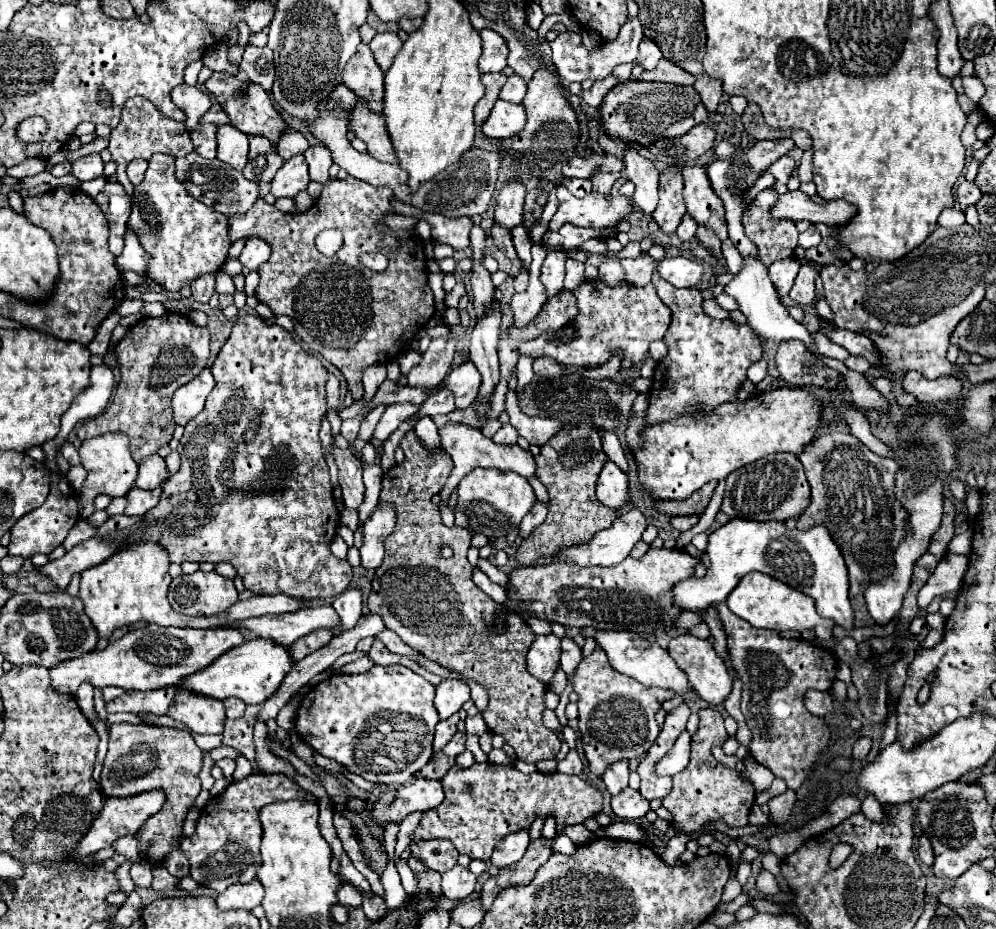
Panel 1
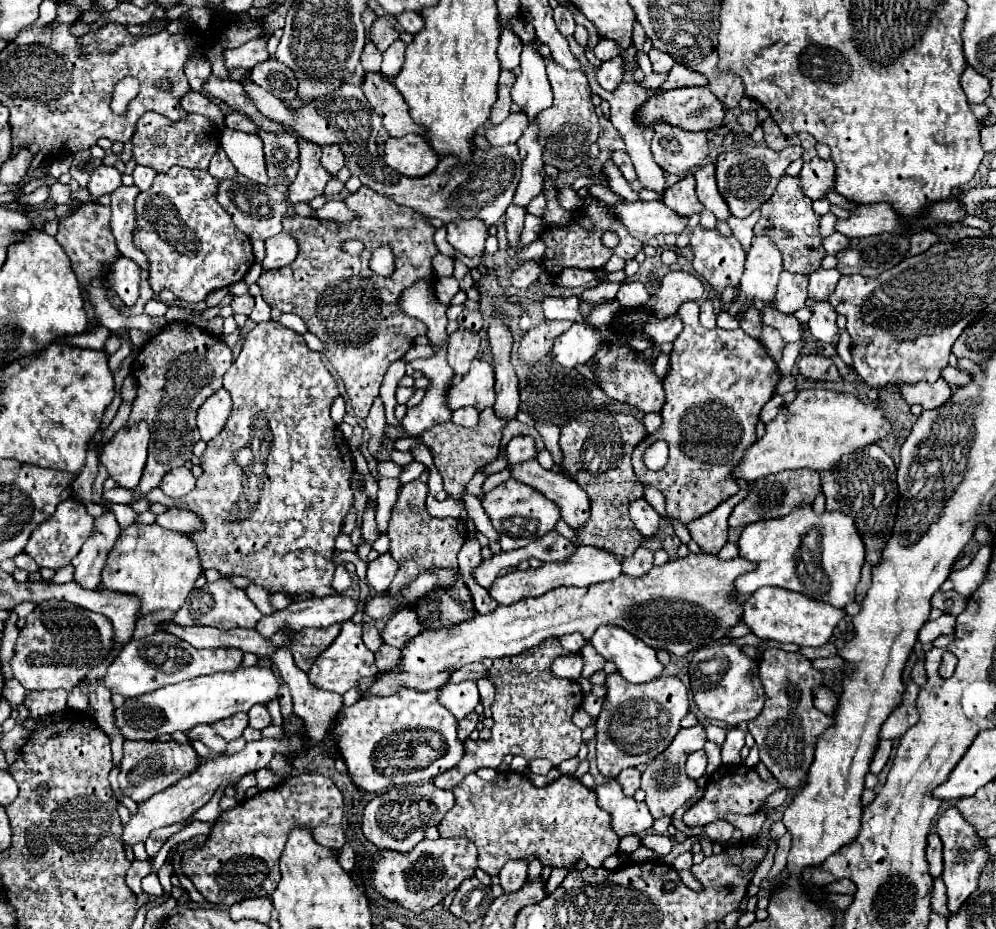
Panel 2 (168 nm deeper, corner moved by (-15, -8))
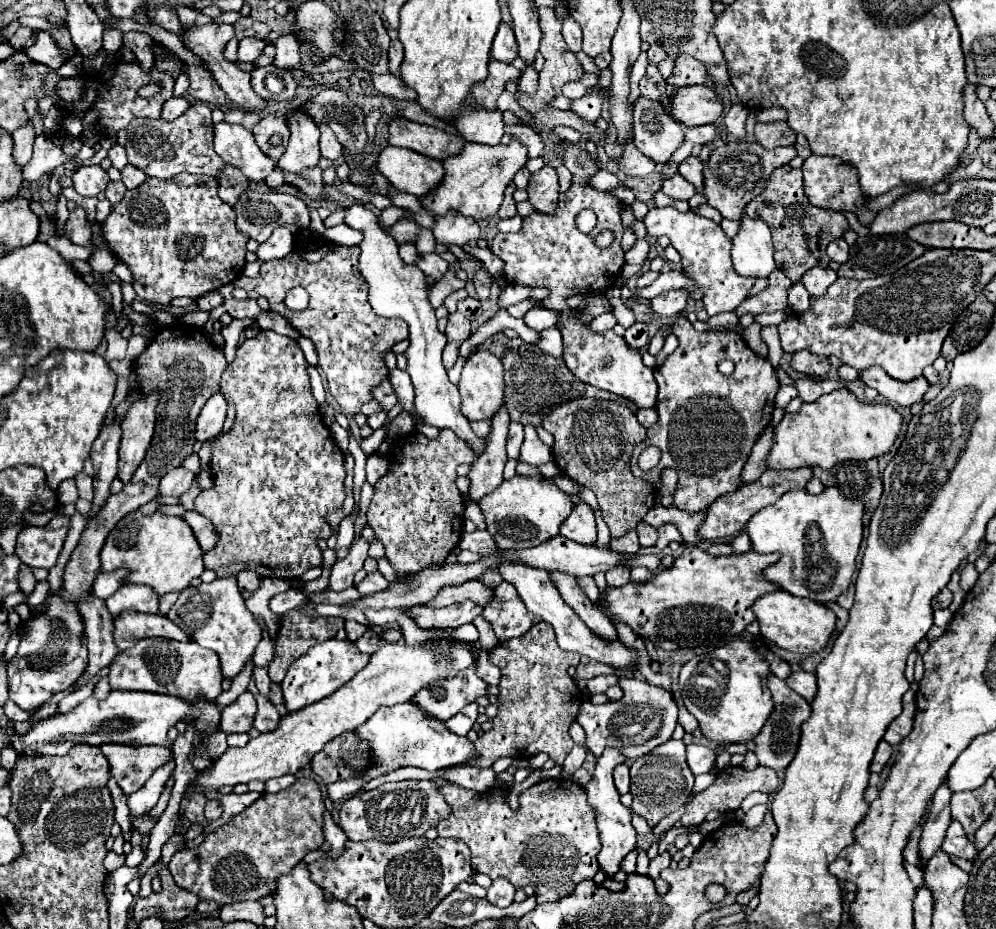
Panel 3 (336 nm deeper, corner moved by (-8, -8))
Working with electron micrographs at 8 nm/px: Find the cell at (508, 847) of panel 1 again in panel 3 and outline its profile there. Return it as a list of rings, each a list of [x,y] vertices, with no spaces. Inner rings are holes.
[[[496,878],[492,882],[492,886],[488,888],[488,894],[486,894],[486,900],[498,908],[506,908],[514,902],[514,888],[508,884],[508,880],[504,878]]]

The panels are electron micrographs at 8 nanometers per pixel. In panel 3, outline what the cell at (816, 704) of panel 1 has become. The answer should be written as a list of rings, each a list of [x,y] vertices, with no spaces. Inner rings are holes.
[[[794,670],[788,678],[786,678],[786,684],[798,692],[802,698],[806,698],[808,702],[814,700],[816,692],[818,692],[818,686],[816,686],[816,676],[812,672],[806,672],[806,670]]]

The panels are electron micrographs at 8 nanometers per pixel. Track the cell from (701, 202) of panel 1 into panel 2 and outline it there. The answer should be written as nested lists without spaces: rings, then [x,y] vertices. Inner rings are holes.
[[[709,162],[705,164],[703,168],[699,168],[695,174],[695,180],[697,180],[697,198],[699,202],[711,210],[717,220],[729,220],[731,212],[723,200],[723,196],[719,194],[717,190],[717,182],[715,182],[715,166]]]

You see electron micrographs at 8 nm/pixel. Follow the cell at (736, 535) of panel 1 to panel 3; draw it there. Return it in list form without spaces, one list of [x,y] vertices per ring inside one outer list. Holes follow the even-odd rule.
[[[824,488],[822,494],[812,496],[806,490],[788,492],[776,500],[776,504],[760,510],[746,526],[746,532],[752,540],[752,550],[756,552],[780,552],[782,558],[778,564],[764,570],[764,576],[784,588],[794,596],[812,596],[816,602],[836,600],[842,592],[848,590],[852,574],[856,570],[856,554],[862,542],[862,518],[864,518],[864,500],[848,500],[838,488]]]

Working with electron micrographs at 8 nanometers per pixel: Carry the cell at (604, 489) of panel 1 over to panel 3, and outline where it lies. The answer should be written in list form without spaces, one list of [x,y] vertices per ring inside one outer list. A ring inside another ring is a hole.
[[[640,522],[636,530],[638,530],[638,536],[640,536],[640,546],[648,548],[648,546],[654,546],[656,544],[656,538],[658,538],[658,530],[656,528],[652,528],[650,524]]]

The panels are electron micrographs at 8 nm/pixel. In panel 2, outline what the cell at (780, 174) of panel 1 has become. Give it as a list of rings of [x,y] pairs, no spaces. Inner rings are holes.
[[[813,158],[803,164],[799,172],[803,194],[811,200],[823,198],[827,190],[833,188],[833,176],[835,176],[835,164],[831,160]]]

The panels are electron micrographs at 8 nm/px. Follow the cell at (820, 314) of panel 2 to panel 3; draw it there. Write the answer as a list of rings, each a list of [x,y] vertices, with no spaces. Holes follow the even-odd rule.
[[[794,282],[788,290],[788,304],[794,312],[804,312],[810,308],[810,294],[806,292],[802,282]]]

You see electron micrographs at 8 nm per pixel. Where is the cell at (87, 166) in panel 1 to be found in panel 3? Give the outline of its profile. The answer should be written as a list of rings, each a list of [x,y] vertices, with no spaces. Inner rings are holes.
[[[98,164],[92,166],[82,166],[74,172],[72,176],[72,186],[80,196],[96,196],[100,192],[104,192],[106,184],[108,184],[108,174],[106,170],[102,170]]]

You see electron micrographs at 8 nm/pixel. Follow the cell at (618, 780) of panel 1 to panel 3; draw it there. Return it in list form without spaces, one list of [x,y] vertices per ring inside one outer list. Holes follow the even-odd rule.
[[[620,764],[614,770],[614,784],[616,784],[616,790],[620,794],[626,794],[630,790],[630,774],[628,774],[628,766],[626,764]]]

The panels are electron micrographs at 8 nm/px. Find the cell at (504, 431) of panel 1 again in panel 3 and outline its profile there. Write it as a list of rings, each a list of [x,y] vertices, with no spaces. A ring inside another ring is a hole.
[[[510,422],[510,426],[508,426],[508,442],[506,442],[508,458],[518,460],[522,442],[524,442],[524,426],[518,424],[518,422]]]

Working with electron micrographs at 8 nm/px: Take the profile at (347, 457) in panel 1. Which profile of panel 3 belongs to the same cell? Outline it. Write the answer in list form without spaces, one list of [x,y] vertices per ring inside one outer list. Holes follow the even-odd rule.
[[[364,538],[356,540],[354,546],[350,548],[350,554],[344,560],[338,560],[332,566],[332,574],[330,574],[330,590],[334,592],[342,592],[350,586],[354,586],[354,574],[362,568],[364,560],[368,558],[368,542]]]

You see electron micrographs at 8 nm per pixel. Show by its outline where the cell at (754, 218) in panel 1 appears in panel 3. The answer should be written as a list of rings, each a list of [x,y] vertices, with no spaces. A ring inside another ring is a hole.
[[[782,166],[782,168],[776,168],[776,172],[772,172],[764,192],[748,202],[746,214],[758,220],[764,220],[770,226],[776,266],[792,282],[798,282],[802,274],[812,266],[828,266],[830,260],[826,256],[826,246],[832,240],[842,238],[844,232],[850,228],[844,214],[822,210],[810,204],[802,186],[802,170],[790,168],[790,166]]]

